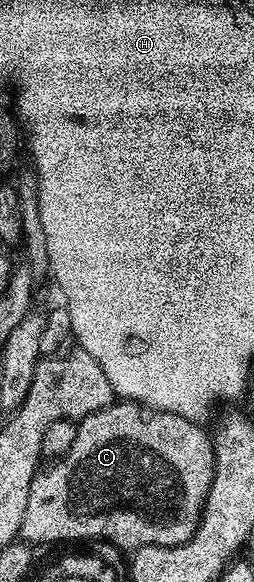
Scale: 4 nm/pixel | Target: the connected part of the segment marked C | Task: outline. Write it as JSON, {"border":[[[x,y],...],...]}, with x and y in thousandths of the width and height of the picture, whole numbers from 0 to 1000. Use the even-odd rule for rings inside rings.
{"border":[[[469,686],[409,704],[323,716],[303,732],[307,744],[260,782],[224,785],[201,804],[169,802],[134,813],[79,916],[98,933],[146,938],[390,921],[437,928],[465,942],[539,945],[563,935],[693,938],[772,918],[843,820],[843,759],[783,723]]]}

